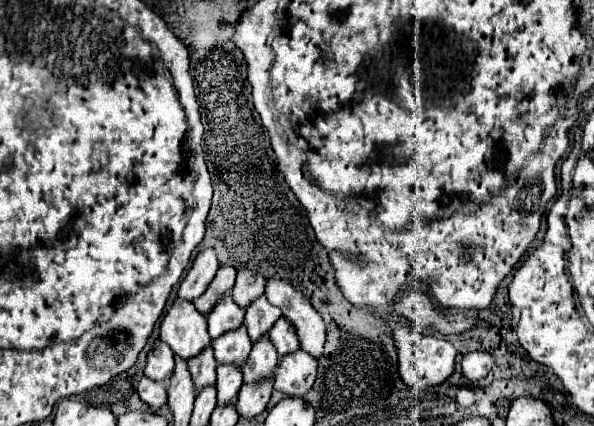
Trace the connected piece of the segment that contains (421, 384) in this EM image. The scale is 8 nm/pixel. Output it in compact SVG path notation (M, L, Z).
M404 324L394 326L394 336L396 336L394 340L398 348L398 372L406 386L418 391L427 391L430 387L446 382L448 376L454 372L456 350L448 340L424 336Z

